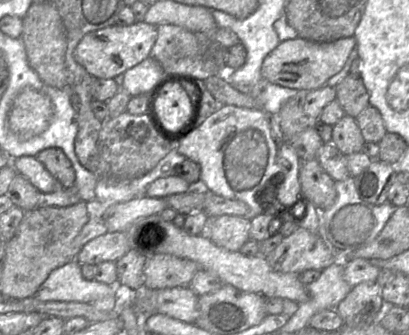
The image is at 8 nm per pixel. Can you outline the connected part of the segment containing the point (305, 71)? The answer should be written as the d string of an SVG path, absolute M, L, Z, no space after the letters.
M354 36L333 42L313 42L301 37L281 41L264 59L261 76L269 82L299 91L311 91L326 85L327 81L345 65L356 46Z

